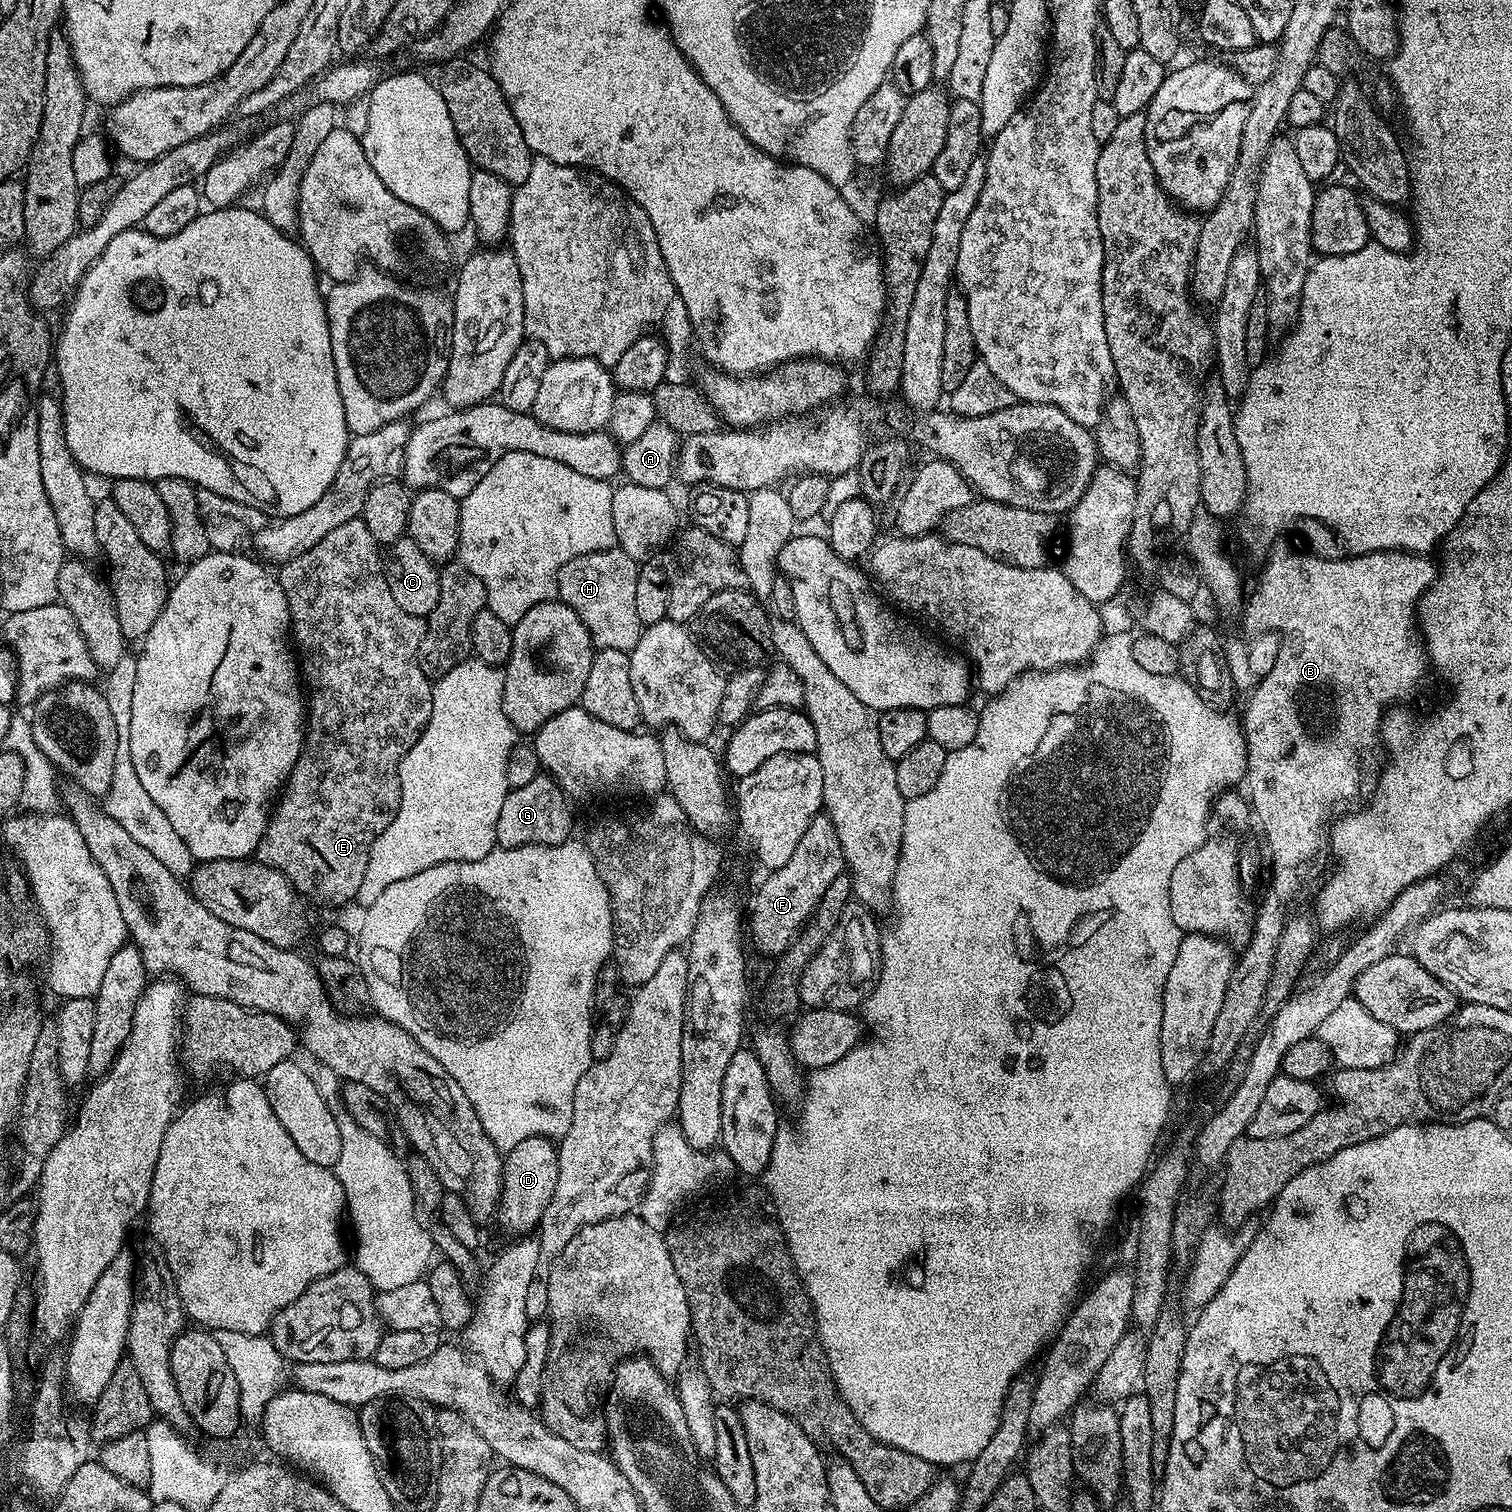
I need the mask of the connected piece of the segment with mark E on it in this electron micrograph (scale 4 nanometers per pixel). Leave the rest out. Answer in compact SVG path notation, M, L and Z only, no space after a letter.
M362 518L346 522L330 530L318 546L310 546L306 554L298 554L293 560L287 560L279 565L278 579L282 590L286 594L286 602L292 619L291 635L294 637L295 647L298 649L299 659L302 661L302 680L306 685L306 735L304 748L300 752L294 770L288 775L288 782L284 785L271 809L268 825L260 839L259 846L254 853L255 859L261 864L278 870L290 881L300 893L301 897L309 901L317 900L320 904L344 904L355 901L358 890L362 886L362 878L366 874L366 862L370 862L370 850L377 838L389 828L392 819L400 805L400 763L402 758L418 742L424 733L424 727L430 722L432 709L433 681L426 674L422 674L420 665L420 643L424 637L425 617L406 614L394 597L390 595L390 586L386 586L384 577L384 562L382 559L382 545L370 532L370 527Z

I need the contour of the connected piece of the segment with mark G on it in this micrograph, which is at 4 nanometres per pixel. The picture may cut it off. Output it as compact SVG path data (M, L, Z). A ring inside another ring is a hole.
M539 774L526 786L511 789L498 813L496 842L501 848L517 848L527 844L562 844L573 835L569 801L551 776Z

